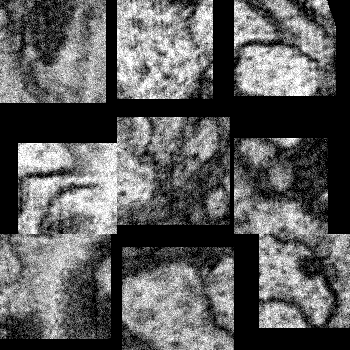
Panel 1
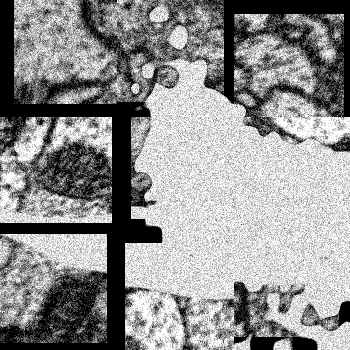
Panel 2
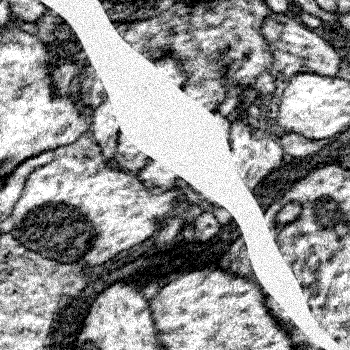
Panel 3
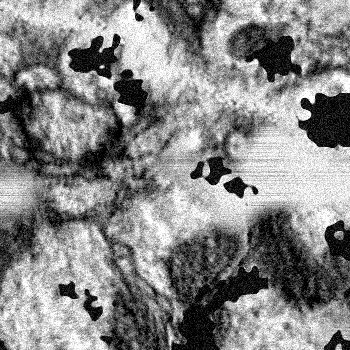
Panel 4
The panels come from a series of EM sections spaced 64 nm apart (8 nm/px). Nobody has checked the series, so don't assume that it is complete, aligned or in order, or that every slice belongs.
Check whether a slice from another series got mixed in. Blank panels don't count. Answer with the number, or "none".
none

